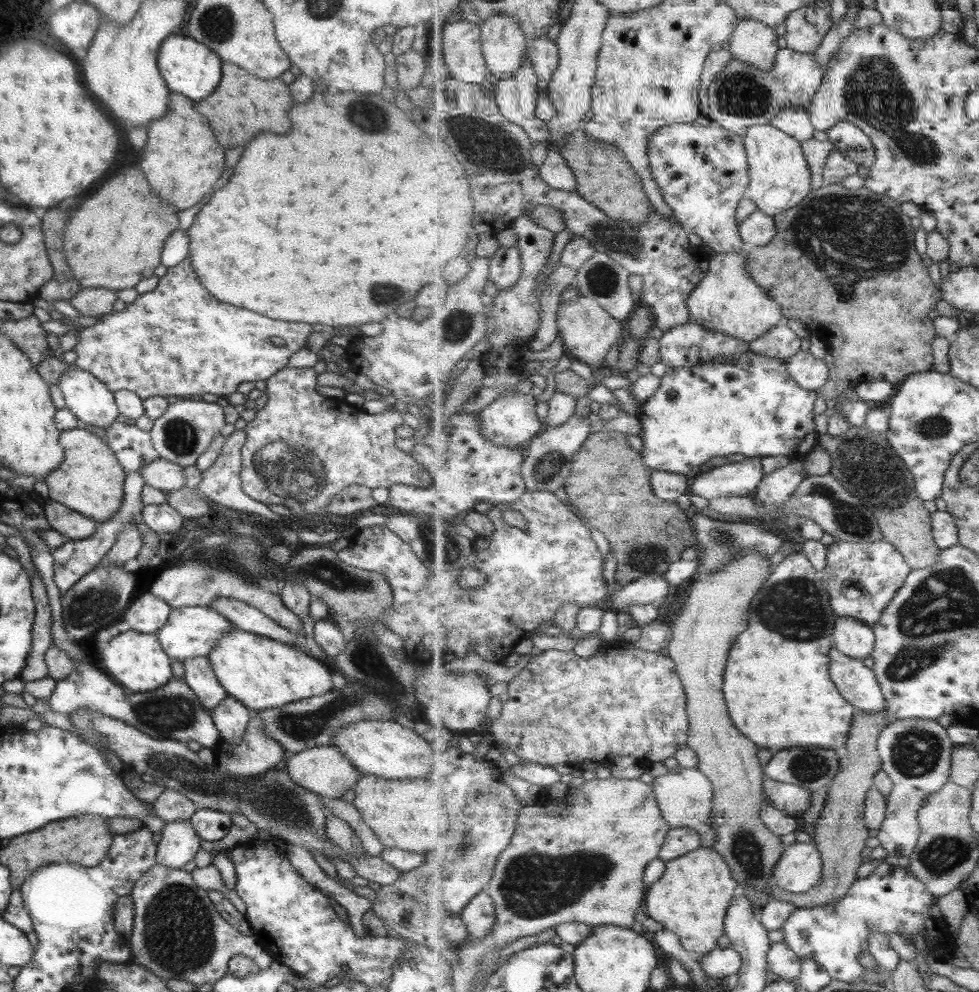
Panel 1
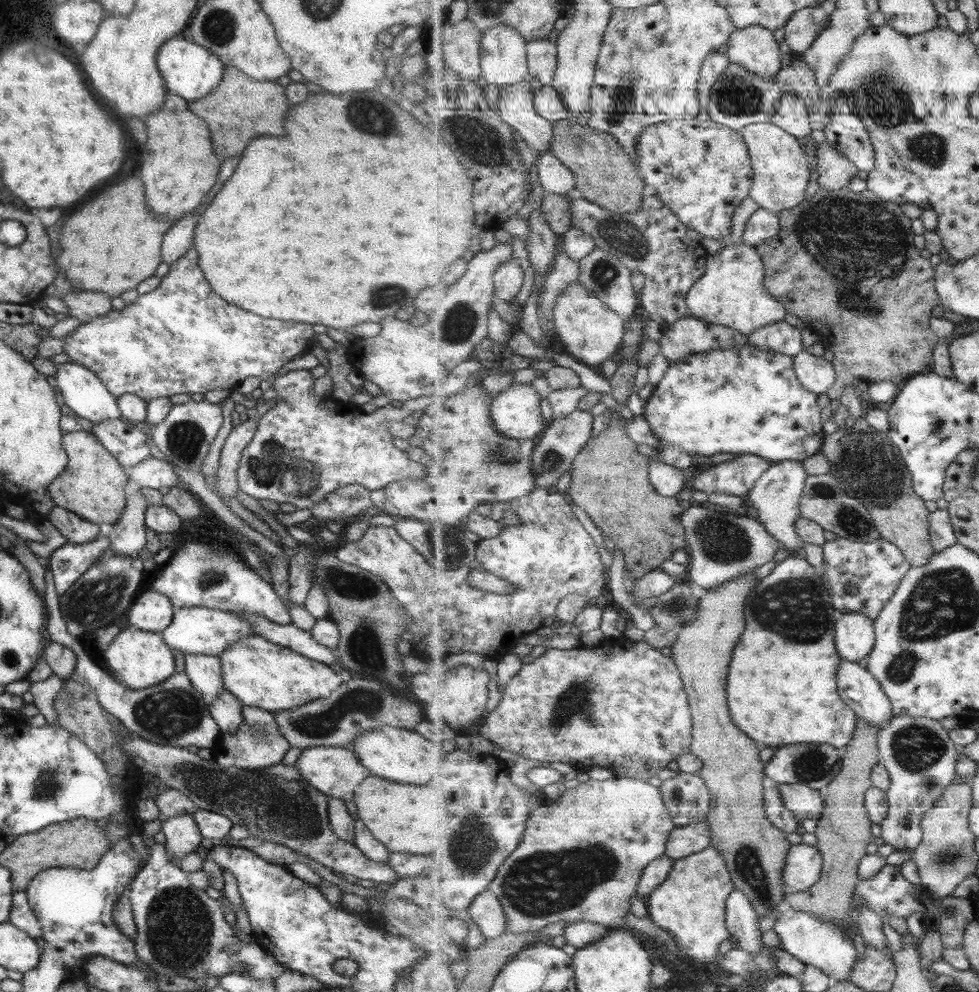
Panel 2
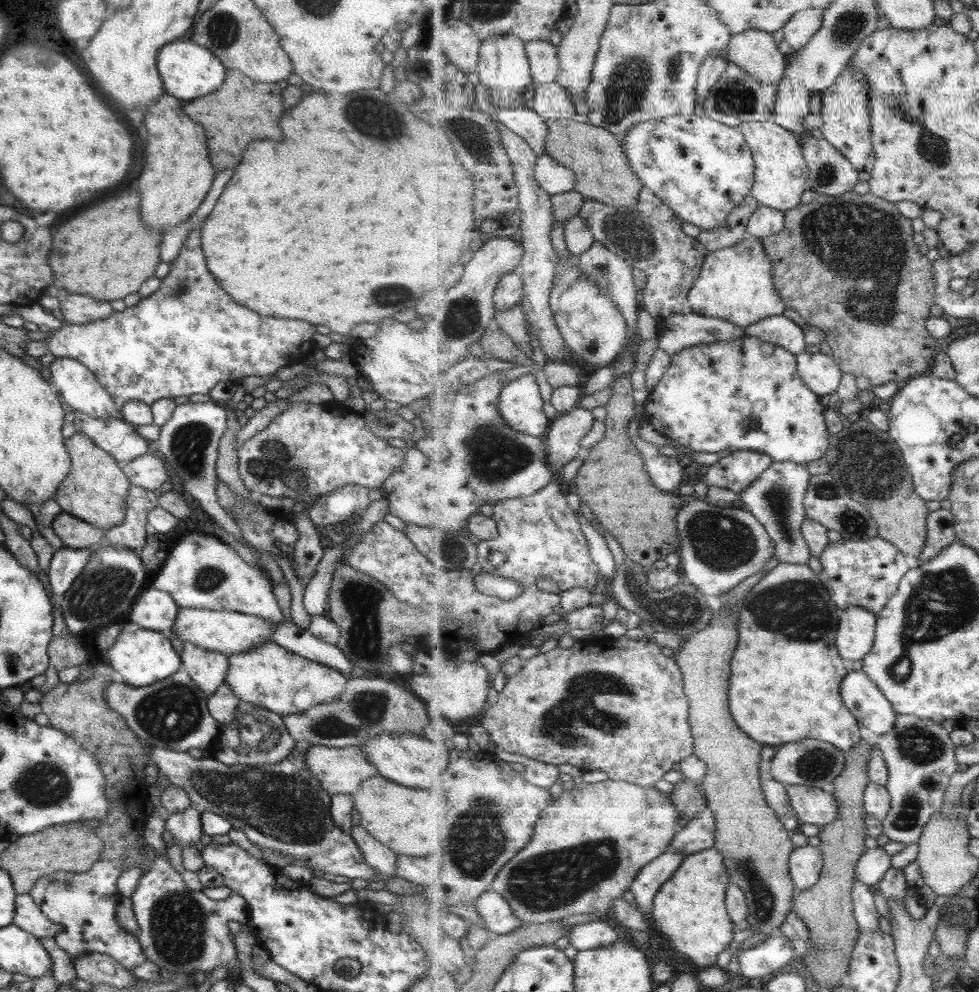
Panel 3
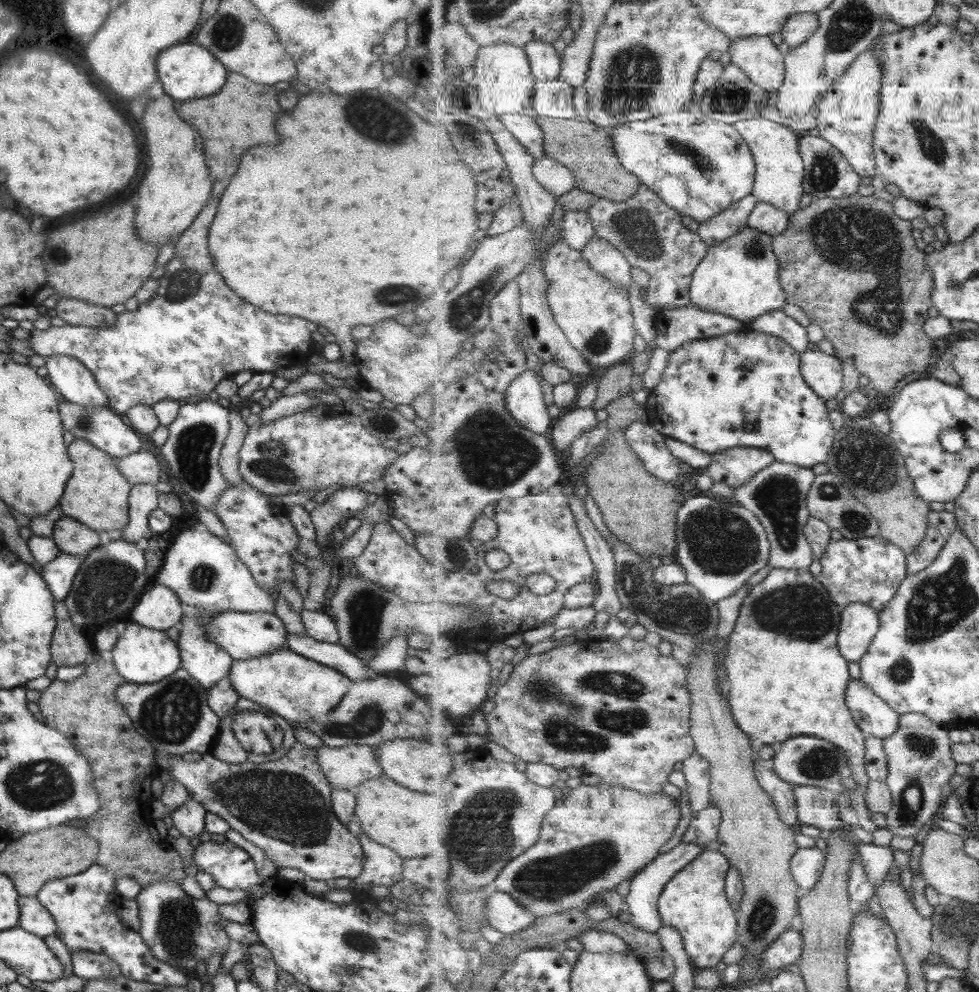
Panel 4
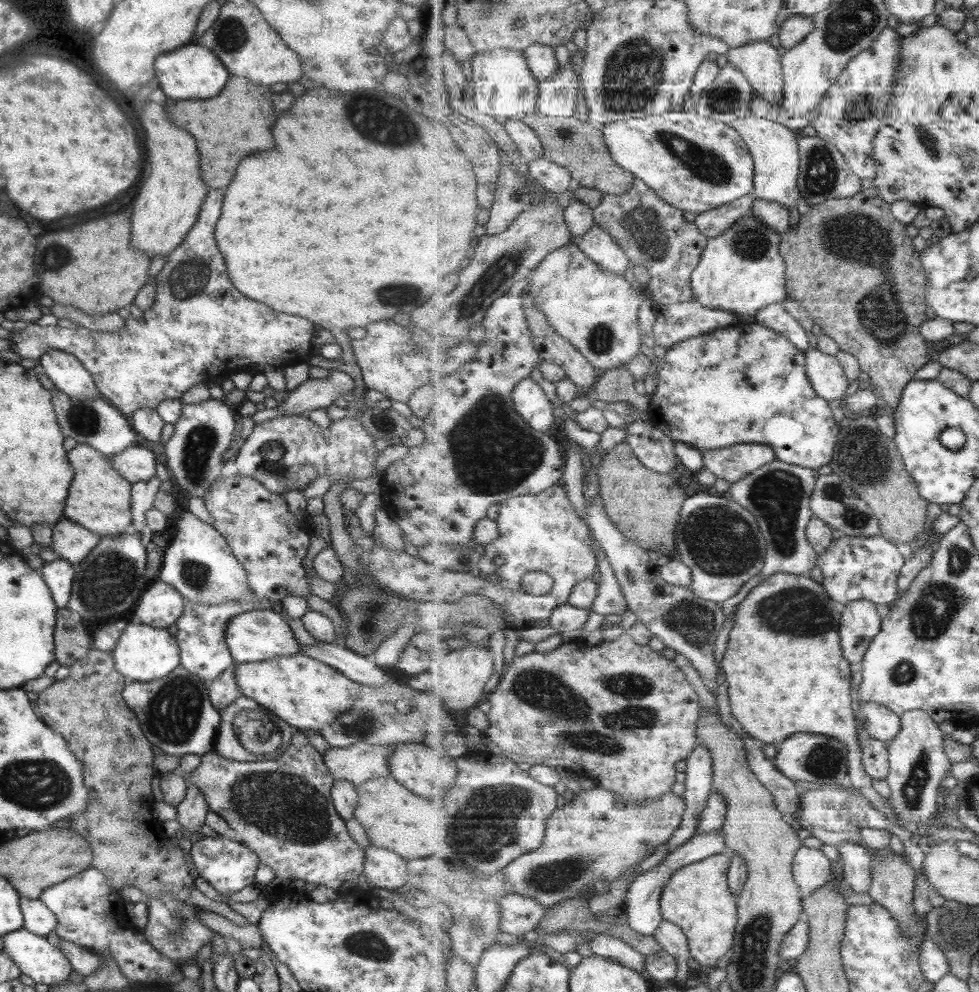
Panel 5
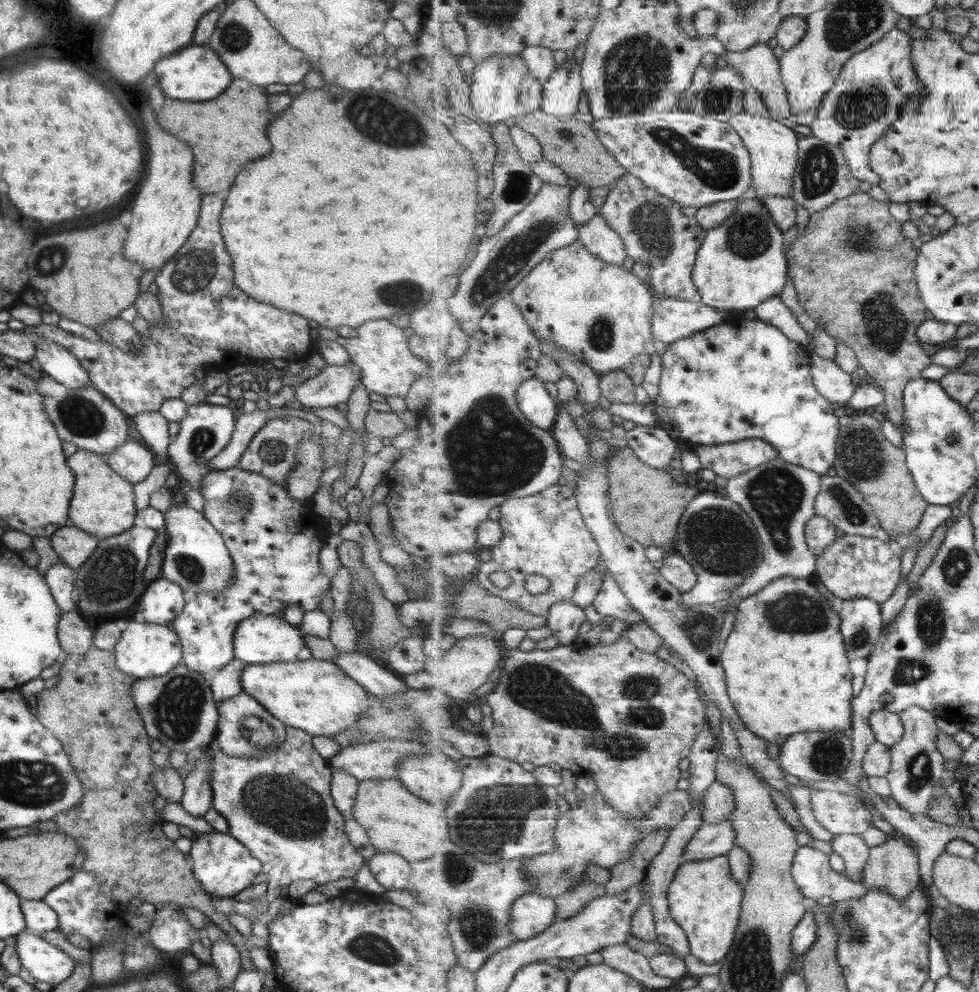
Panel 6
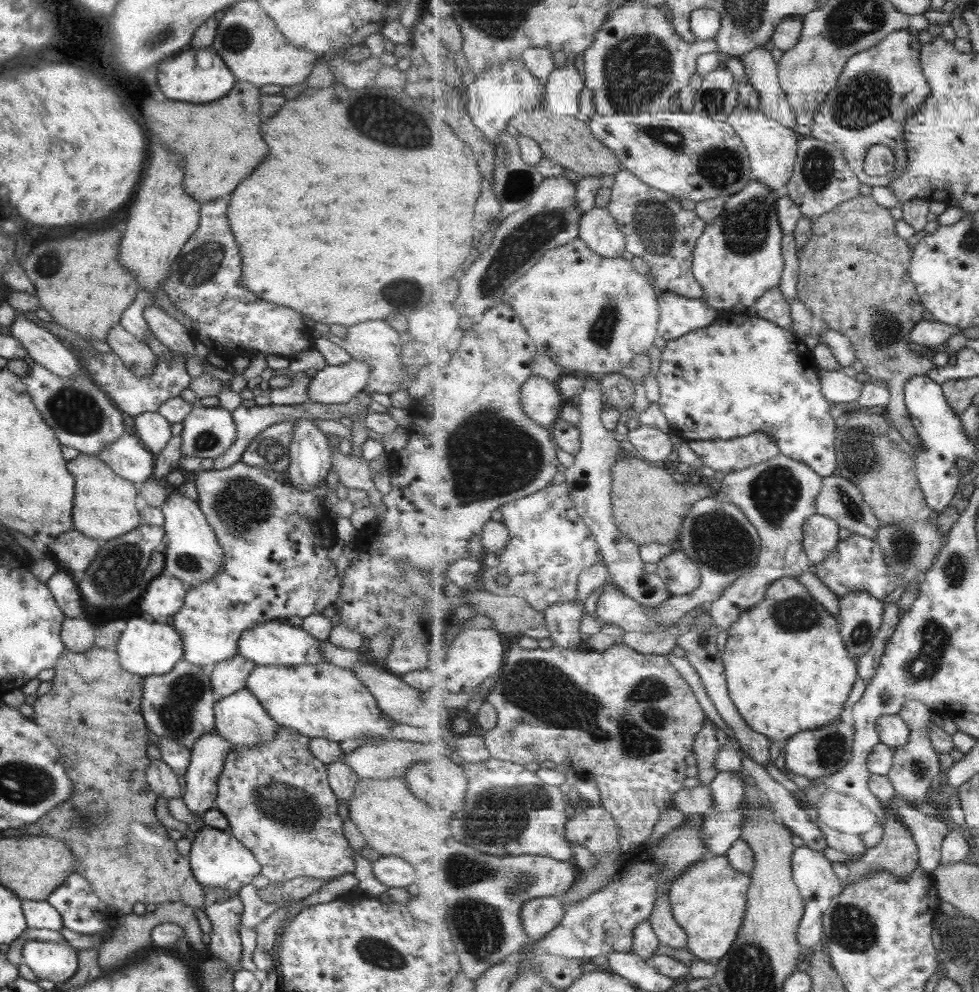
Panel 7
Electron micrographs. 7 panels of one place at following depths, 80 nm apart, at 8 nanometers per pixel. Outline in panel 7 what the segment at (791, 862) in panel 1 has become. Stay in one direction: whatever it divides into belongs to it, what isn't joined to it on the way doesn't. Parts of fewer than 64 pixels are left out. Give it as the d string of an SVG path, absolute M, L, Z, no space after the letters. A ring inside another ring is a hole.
M800 846L794 850L794 881L806 901L841 896L847 884L839 880L823 851Z

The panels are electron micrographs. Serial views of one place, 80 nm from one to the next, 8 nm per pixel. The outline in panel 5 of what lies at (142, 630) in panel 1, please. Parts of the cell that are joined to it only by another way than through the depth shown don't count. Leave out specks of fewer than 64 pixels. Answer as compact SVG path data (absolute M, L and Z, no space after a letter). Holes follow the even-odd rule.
M159 580L150 581L129 614L140 624L167 629L181 616L185 599L172 587Z

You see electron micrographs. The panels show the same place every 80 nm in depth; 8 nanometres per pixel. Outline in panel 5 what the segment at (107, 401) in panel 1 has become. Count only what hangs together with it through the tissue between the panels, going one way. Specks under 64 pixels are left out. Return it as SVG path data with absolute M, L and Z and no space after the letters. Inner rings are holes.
M50 350L38 358L38 363L53 386L65 396L77 400L101 397L91 375L72 354Z

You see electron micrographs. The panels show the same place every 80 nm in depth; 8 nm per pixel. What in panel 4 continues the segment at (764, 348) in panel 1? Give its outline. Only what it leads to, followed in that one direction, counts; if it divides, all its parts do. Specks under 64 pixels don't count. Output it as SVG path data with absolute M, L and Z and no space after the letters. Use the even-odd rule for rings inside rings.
M783 309L772 310L756 317L748 327L782 338L800 353L807 351L809 344L811 344L805 327L801 326L795 318L787 316Z

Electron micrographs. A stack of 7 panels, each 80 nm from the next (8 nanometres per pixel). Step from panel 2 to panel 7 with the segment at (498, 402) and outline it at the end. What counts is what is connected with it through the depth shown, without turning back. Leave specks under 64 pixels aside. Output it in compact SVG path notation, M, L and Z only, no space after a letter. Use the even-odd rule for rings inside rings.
M533 375L522 386L522 405L535 422L543 427L553 429L553 424L560 418L566 399L560 393L557 382Z

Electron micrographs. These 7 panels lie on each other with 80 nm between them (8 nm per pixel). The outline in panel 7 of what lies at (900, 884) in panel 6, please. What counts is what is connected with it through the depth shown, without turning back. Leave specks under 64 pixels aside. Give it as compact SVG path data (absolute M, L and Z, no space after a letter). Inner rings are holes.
M886 808L886 825L884 826L885 832L881 842L872 849L867 849L861 860L845 860L843 863L849 870L848 883L859 882L865 880L872 872L876 872L878 868L886 868L890 870L899 880L909 880L912 872L920 864L920 854L918 851L918 844L913 838L913 833L909 830L906 824L898 820L898 816Z

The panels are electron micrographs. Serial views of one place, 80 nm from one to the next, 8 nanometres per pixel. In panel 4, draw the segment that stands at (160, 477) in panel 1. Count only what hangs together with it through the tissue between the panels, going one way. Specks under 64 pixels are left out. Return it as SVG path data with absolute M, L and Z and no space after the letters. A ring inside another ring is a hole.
M139 450L123 458L115 458L115 466L123 478L131 485L157 484L159 464L157 456L149 451Z

